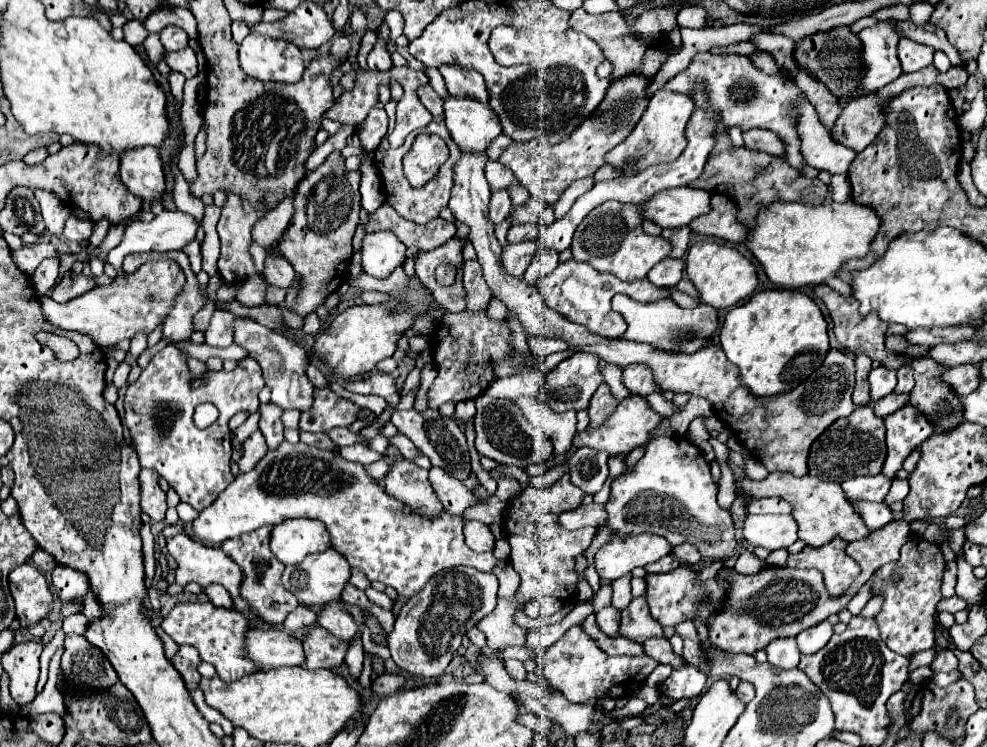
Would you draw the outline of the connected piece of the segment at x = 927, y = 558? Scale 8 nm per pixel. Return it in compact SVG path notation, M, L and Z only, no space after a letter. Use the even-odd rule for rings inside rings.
M909 536L901 548L899 562L885 564L873 574L871 578L873 596L881 594L885 598L881 612L875 616L875 622L879 626L883 642L893 652L899 652L901 656L913 656L915 652L929 650L933 646L935 612L937 612L935 608L941 600L939 586L941 586L943 570L945 570L945 560L939 544L929 542L923 536ZM891 574L899 574L901 580L897 584L889 584L887 578Z

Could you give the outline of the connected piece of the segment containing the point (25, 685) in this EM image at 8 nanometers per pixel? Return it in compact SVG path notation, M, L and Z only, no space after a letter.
M37 642L13 644L1 658L3 670L9 674L11 696L19 706L35 698L35 684L39 680L39 654L43 646Z

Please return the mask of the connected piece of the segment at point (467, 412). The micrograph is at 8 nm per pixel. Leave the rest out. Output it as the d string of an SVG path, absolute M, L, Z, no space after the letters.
M473 400L462 401L456 404L455 417L466 423L471 416L475 416L476 407Z

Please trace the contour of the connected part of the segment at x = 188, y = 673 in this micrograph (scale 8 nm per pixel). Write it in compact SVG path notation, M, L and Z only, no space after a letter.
M179 646L177 654L171 658L171 664L181 674L187 690L195 690L199 686L199 680L201 680L201 674L197 672L199 662L201 662L199 652L195 652L195 648L187 648L187 646Z

